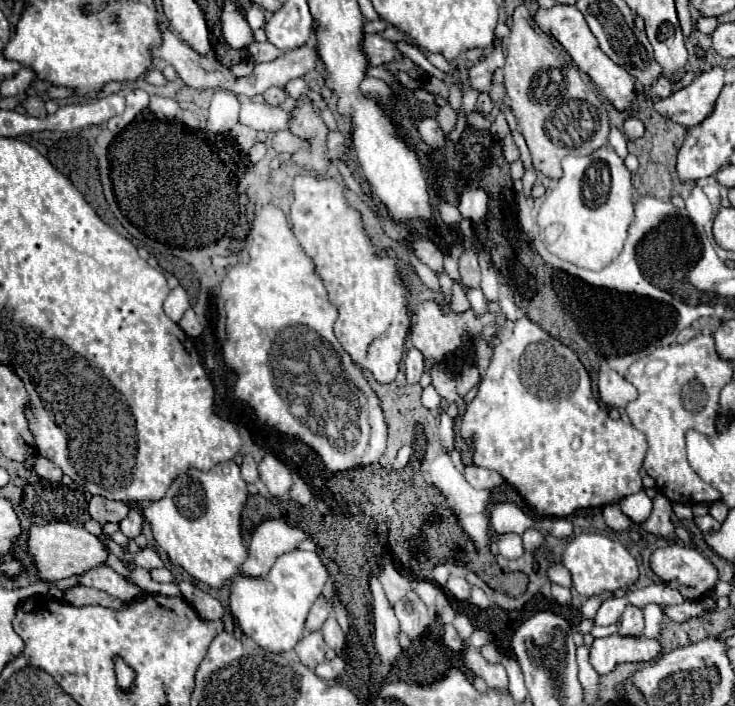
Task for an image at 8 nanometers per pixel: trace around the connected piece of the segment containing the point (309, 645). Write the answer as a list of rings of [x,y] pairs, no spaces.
[[[307,632],[295,646],[295,652],[305,666],[315,668],[319,662],[325,660],[325,648],[327,646],[321,632]]]

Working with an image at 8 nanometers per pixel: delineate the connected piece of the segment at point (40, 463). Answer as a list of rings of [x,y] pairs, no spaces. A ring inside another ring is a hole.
[[[37,456],[35,464],[33,464],[33,470],[35,470],[43,480],[49,480],[49,482],[59,482],[59,480],[63,478],[61,468],[59,468],[53,460],[49,460],[49,458],[45,458],[45,456]]]

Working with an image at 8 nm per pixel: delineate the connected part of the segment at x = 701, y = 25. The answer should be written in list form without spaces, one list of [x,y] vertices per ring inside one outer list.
[[[699,14],[699,18],[697,18],[697,28],[701,30],[701,32],[705,32],[705,34],[711,34],[715,28],[717,28],[717,18],[715,16],[701,16]]]

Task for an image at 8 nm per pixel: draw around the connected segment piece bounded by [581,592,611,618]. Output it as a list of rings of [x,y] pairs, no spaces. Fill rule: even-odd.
[[[603,592],[603,594],[599,594],[599,596],[587,598],[587,600],[583,602],[583,608],[581,608],[583,616],[585,616],[585,618],[593,618],[595,612],[597,612],[597,608],[599,608],[599,604],[601,604],[603,600],[607,600],[609,596],[611,596],[611,592]]]

